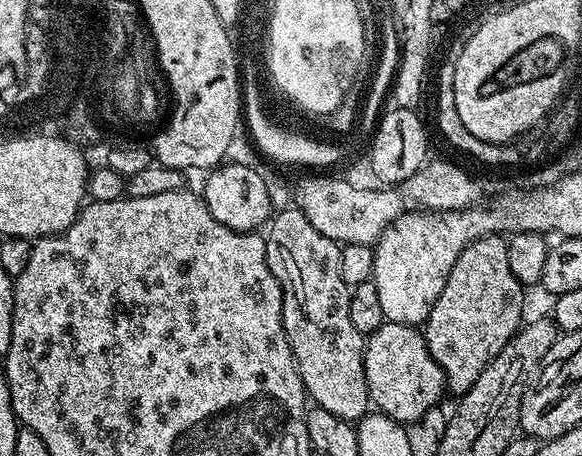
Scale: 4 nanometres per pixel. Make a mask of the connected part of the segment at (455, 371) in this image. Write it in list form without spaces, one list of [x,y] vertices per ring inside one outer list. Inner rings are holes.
[[[502,236],[477,239],[469,243],[461,255],[457,255],[457,263],[453,263],[453,271],[449,271],[449,279],[445,279],[445,287],[437,303],[433,303],[433,311],[427,316],[422,330],[431,358],[441,367],[446,388],[450,392],[452,389],[455,395],[467,393],[469,387],[473,387],[477,375],[485,371],[487,364],[502,351],[505,343],[509,343],[519,332],[524,324],[521,313],[523,293],[524,286],[519,284],[513,271],[509,271],[509,251]]]

